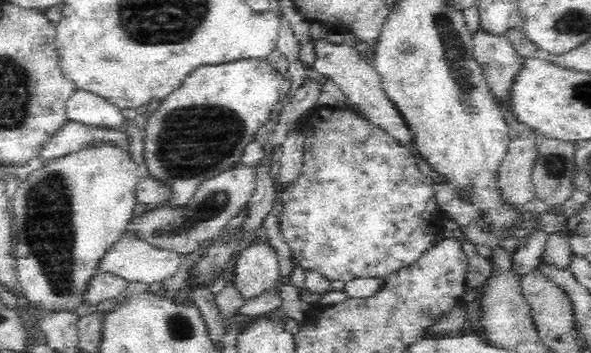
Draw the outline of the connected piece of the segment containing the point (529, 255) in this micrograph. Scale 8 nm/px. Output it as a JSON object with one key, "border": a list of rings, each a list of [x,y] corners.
{"border":[[[534,230],[530,237],[526,237],[526,243],[519,246],[512,255],[510,274],[521,278],[523,275],[528,275],[531,271],[538,269],[541,265],[546,237],[548,235],[545,235],[542,230]]]}

